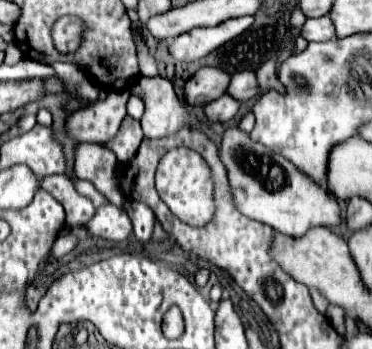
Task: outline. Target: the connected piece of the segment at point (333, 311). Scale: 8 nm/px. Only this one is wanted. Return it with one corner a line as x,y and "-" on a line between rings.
329,305
327,307
327,319
331,321
331,325
335,327
335,331
337,333
345,333
345,311
343,311
343,307
337,307
337,305

